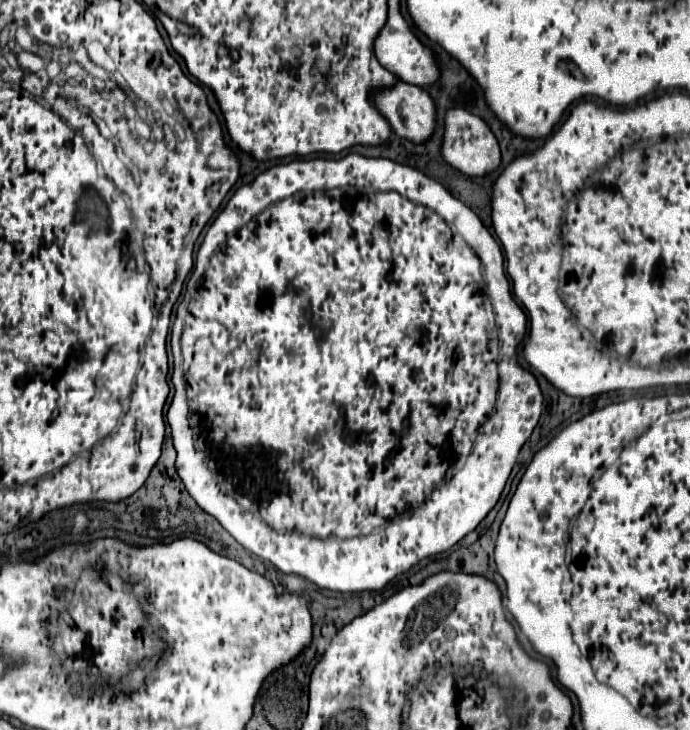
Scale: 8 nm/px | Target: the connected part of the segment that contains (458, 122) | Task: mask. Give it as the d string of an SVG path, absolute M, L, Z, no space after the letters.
M453 108L445 116L445 140L441 154L453 168L467 176L485 176L495 170L501 162L499 144L489 126L479 116L473 116L461 108Z

